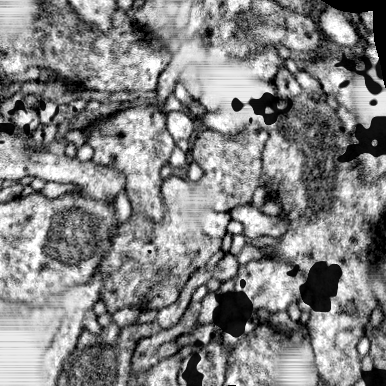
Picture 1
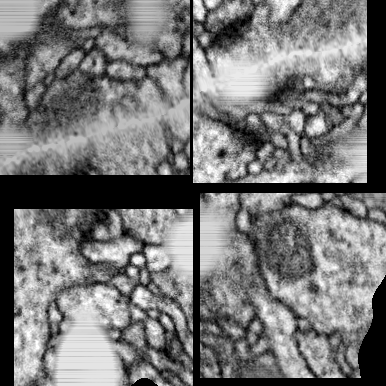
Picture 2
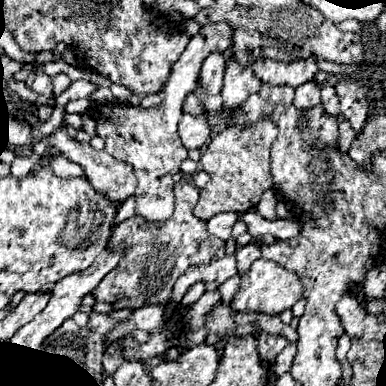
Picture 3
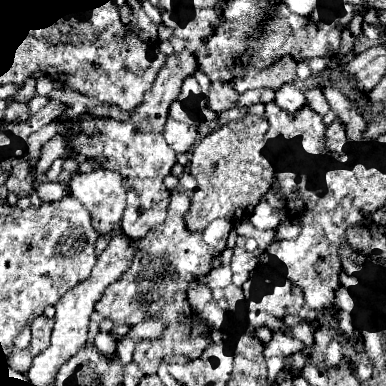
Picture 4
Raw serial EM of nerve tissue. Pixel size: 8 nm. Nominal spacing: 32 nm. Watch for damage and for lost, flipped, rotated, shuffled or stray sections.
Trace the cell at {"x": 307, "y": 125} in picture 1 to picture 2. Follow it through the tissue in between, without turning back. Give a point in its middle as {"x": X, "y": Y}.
{"x": 31, "y": 235}

